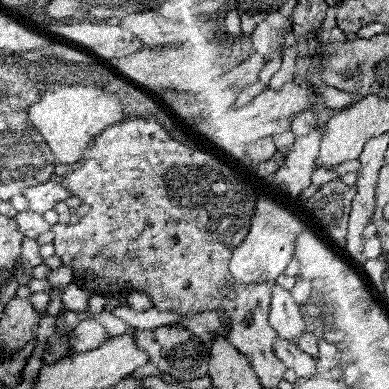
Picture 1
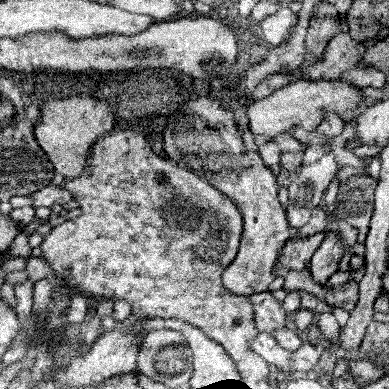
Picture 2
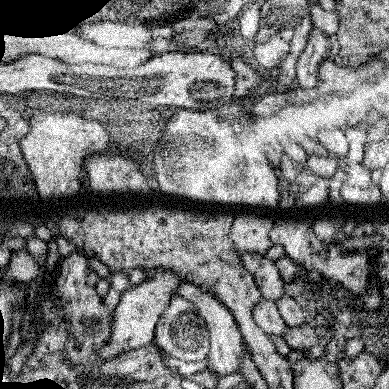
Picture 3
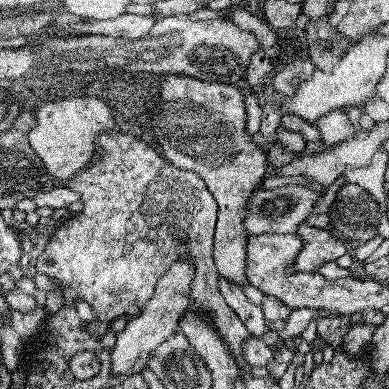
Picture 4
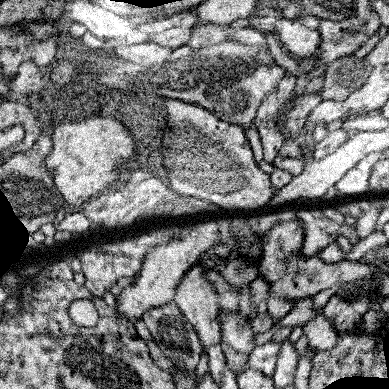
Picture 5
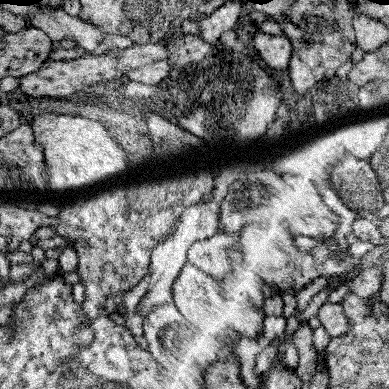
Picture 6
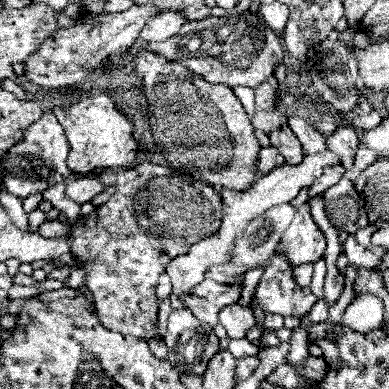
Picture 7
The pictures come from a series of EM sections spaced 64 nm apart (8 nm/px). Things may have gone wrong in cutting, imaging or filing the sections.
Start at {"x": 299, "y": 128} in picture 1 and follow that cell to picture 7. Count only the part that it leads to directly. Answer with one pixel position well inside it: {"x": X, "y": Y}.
{"x": 344, "y": 143}

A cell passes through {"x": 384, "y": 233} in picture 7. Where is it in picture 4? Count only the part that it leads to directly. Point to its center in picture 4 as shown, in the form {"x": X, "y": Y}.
{"x": 347, "y": 296}

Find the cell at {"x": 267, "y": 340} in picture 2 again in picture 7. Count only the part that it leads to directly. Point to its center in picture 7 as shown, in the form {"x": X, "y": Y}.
{"x": 236, "y": 319}

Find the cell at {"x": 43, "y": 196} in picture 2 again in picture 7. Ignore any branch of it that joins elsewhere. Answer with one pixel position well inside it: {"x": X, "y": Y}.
{"x": 83, "y": 189}

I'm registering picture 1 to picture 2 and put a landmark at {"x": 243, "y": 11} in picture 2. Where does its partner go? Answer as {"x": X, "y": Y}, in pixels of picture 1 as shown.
{"x": 234, "y": 21}

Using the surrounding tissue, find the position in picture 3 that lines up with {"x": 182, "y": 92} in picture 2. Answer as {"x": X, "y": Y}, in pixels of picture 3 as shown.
{"x": 176, "y": 119}

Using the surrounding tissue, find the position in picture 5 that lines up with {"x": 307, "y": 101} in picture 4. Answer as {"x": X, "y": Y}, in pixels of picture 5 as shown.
{"x": 304, "y": 127}

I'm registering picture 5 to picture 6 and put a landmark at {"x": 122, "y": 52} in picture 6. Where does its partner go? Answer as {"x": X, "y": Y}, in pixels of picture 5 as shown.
{"x": 130, "y": 37}

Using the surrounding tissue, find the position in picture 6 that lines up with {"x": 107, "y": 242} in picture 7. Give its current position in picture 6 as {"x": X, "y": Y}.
{"x": 104, "y": 223}

